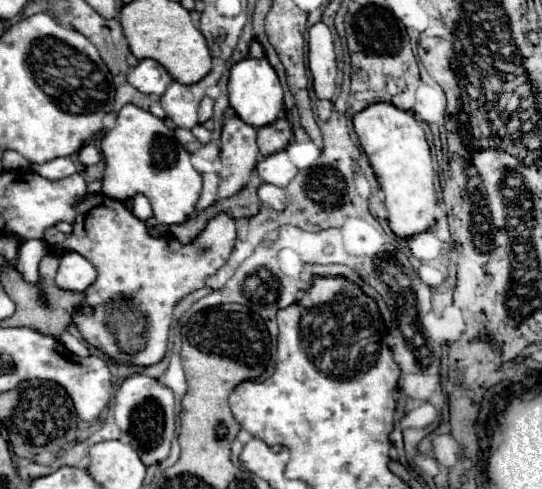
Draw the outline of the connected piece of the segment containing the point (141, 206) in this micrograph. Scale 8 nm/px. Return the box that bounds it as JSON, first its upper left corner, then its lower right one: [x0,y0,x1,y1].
[134,194,152,220]

